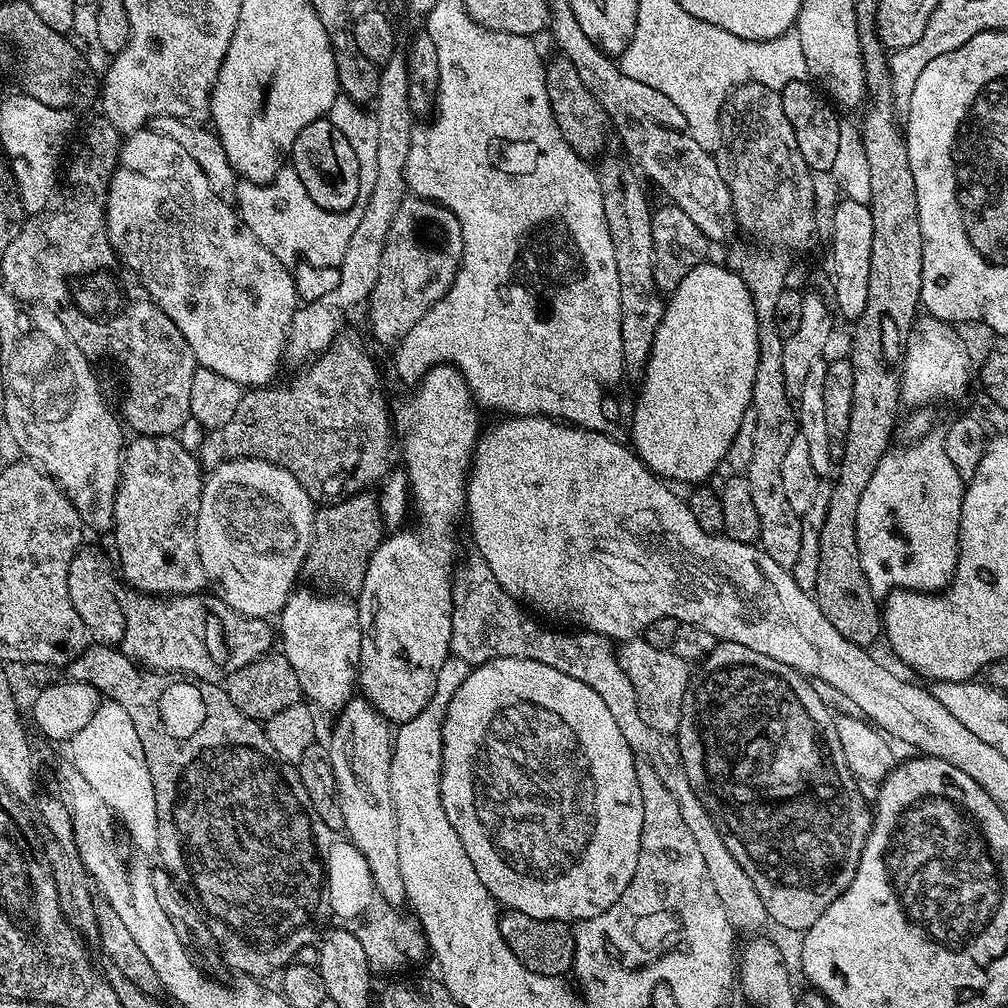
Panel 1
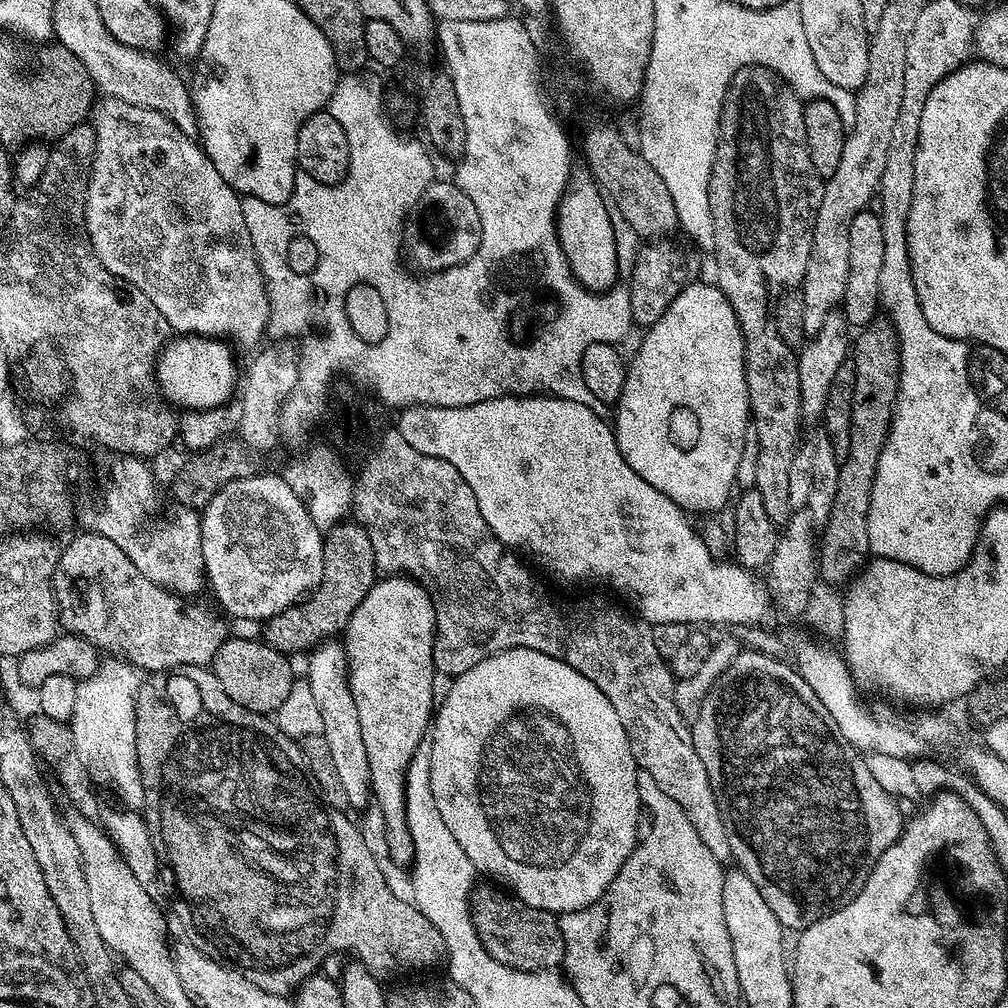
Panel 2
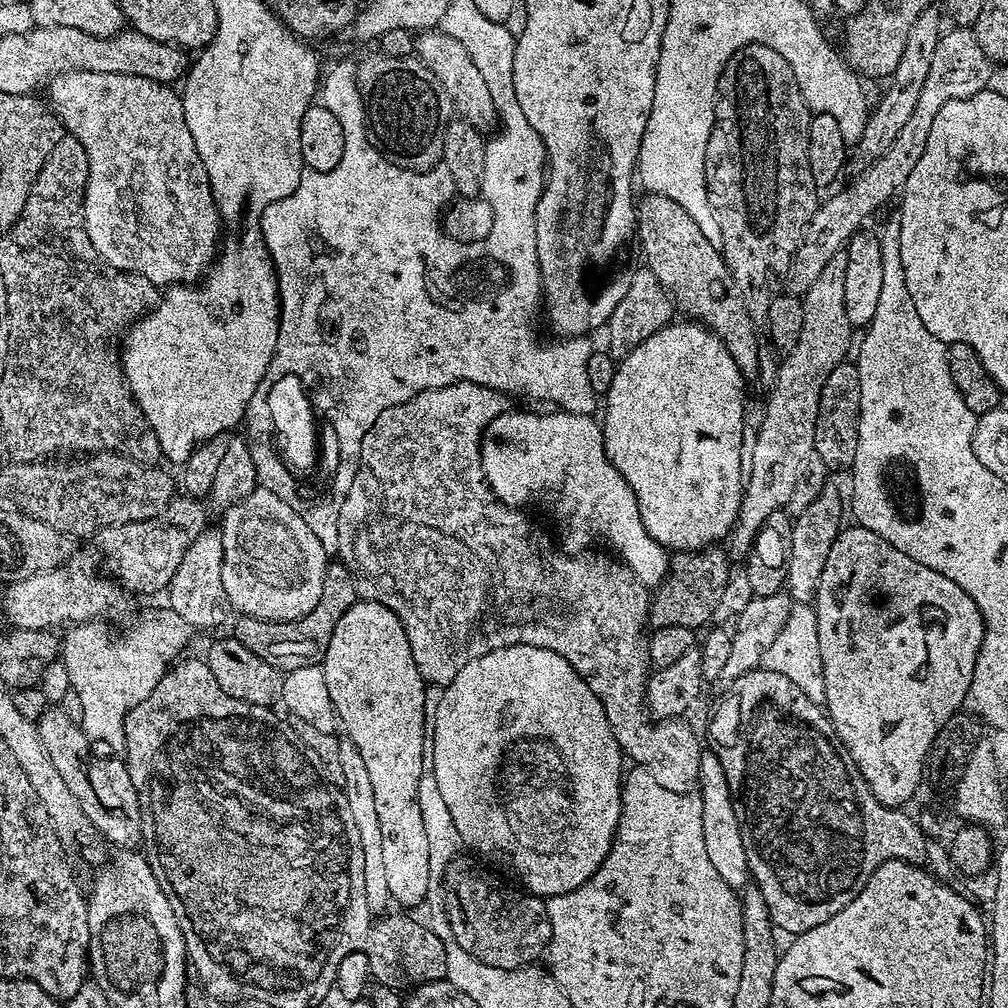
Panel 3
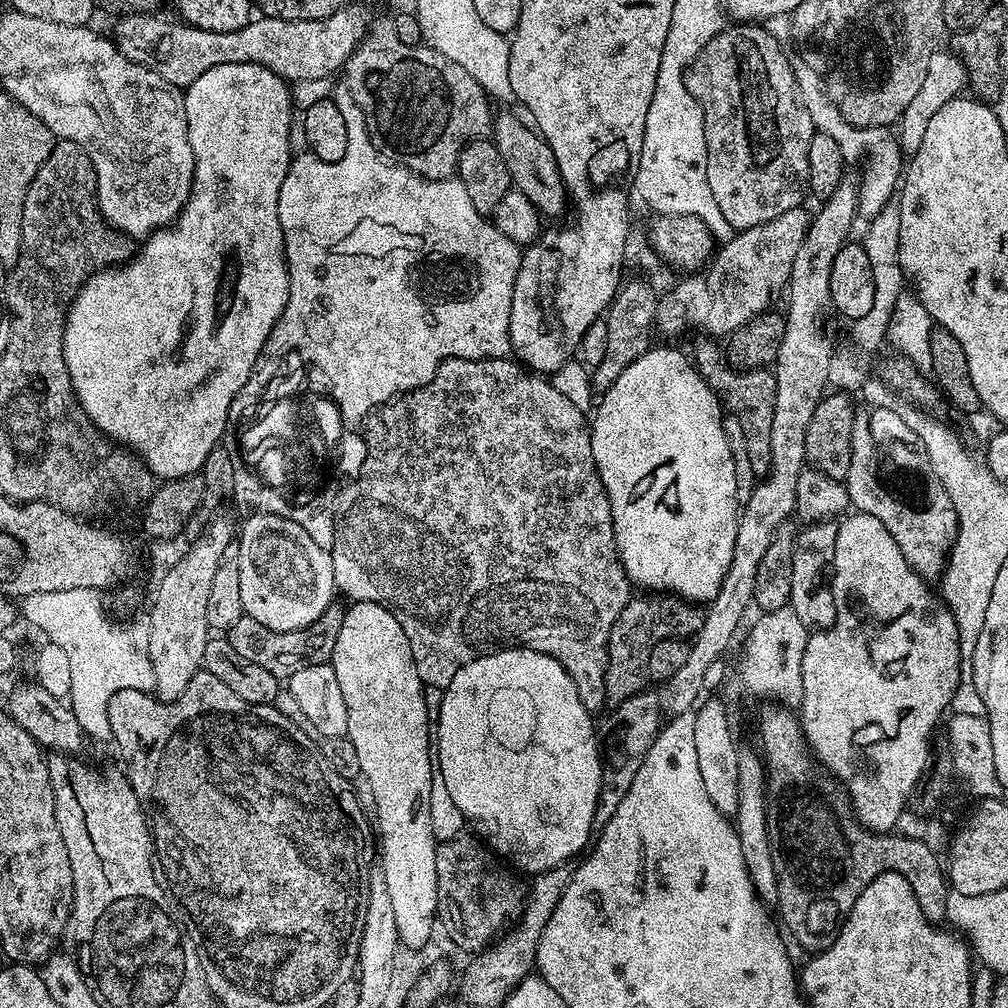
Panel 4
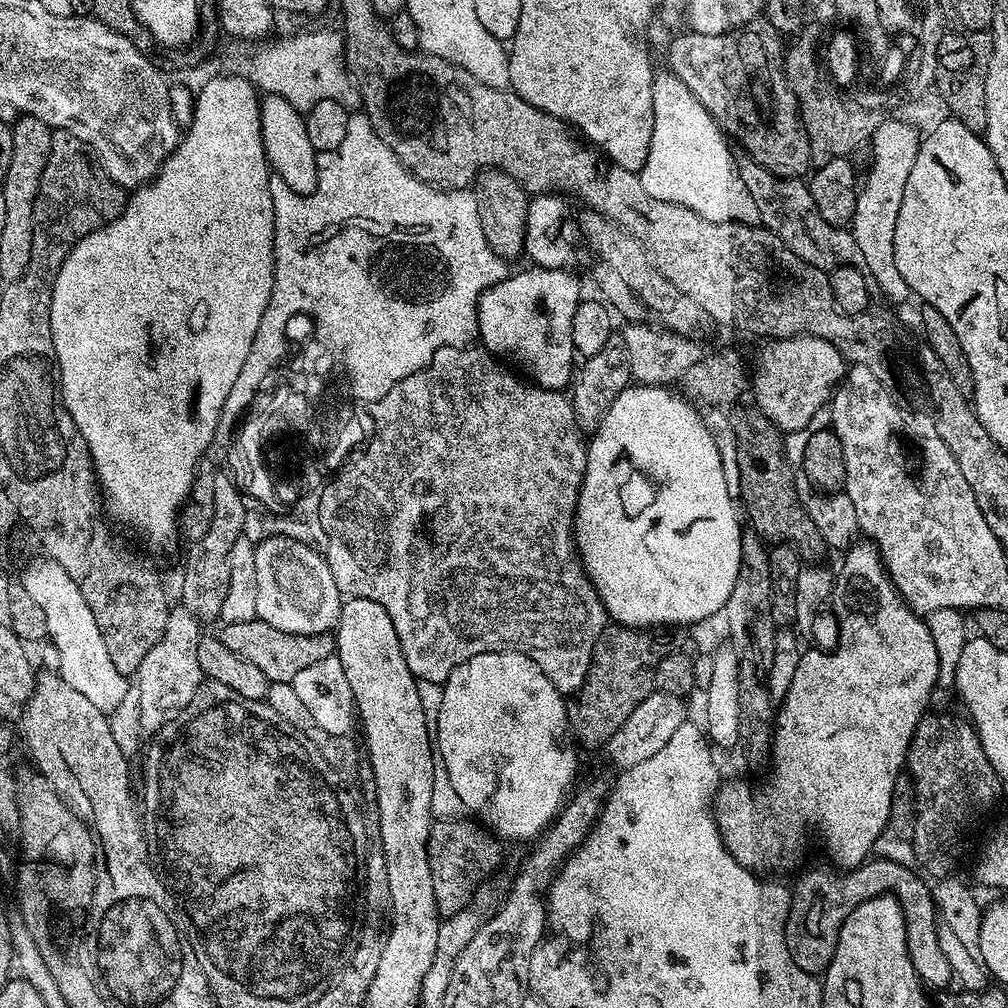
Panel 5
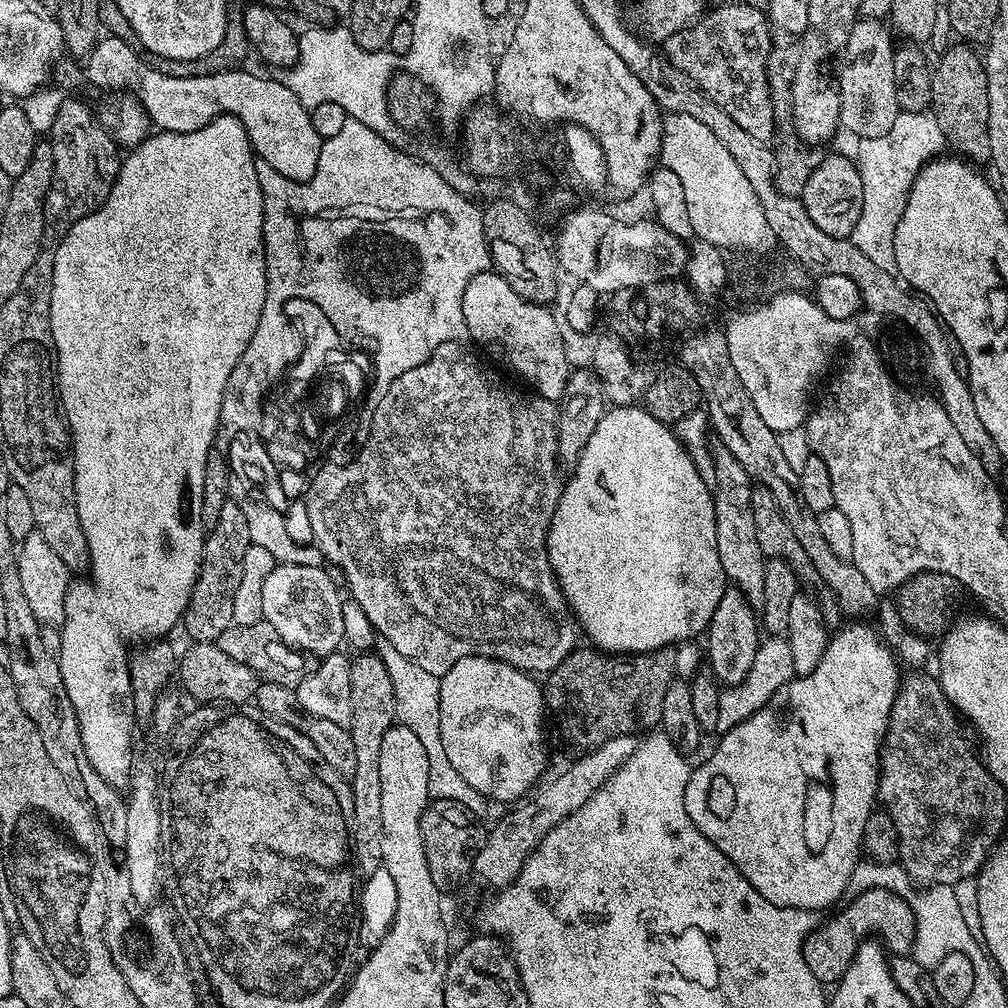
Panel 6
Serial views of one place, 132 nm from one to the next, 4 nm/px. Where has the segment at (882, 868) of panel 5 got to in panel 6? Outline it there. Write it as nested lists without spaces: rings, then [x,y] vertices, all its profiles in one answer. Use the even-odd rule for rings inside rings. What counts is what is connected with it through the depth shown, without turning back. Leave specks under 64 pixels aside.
[[[875,888],[855,893],[851,899],[841,912],[833,911],[833,916],[825,924],[823,921],[804,940],[804,961],[806,966],[810,966],[810,974],[828,986],[835,985],[844,977],[856,948],[865,938],[875,938],[892,956],[909,955],[914,946],[914,914],[902,897],[895,896],[889,888]]]

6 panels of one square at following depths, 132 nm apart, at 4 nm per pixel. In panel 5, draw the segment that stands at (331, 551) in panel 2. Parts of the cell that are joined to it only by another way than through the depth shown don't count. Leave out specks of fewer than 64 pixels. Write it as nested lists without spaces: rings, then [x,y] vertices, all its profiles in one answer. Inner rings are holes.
[[[257,619],[250,622],[230,622],[221,629],[218,635],[222,646],[241,656],[244,661],[258,666],[258,670],[262,670],[262,674],[266,674],[270,682],[290,684],[301,670],[307,670],[313,662],[322,662],[322,658],[330,658],[336,650],[336,638],[332,632],[290,634],[274,630],[274,626]]]

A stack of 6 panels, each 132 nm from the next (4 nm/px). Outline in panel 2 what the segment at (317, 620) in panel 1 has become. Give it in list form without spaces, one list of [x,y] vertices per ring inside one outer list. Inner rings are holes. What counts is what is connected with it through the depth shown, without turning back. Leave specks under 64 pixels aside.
[[[325,642],[318,644],[307,653],[306,659],[308,659],[306,679],[310,691],[314,694],[322,718],[322,734],[326,738],[326,743],[330,745],[330,755],[332,755],[335,768],[338,769],[338,779],[342,782],[342,790],[346,794],[349,805],[369,803],[372,792],[370,762],[366,758],[366,746],[362,743],[362,725],[358,722],[358,706],[354,706],[354,696],[350,694],[348,655],[344,652],[343,643]]]

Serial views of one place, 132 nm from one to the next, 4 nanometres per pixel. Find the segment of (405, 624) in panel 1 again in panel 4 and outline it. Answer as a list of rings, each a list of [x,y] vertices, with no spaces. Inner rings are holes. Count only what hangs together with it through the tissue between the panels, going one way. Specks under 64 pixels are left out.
[[[361,600],[353,603],[351,607],[345,611],[342,618],[342,630],[338,633],[338,642],[334,642],[334,654],[330,663],[335,677],[338,678],[338,690],[342,690],[342,699],[346,701],[346,726],[348,727],[346,739],[352,743],[355,752],[358,754],[360,776],[363,779],[368,779],[368,788],[372,791],[373,802],[376,803],[377,820],[374,820],[374,828],[378,833],[378,868],[386,878],[386,890],[390,890],[390,902],[394,906],[394,923],[398,926],[400,942],[405,949],[420,948],[431,938],[432,924],[434,928],[438,920],[436,915],[436,895],[438,894],[436,845],[438,838],[433,834],[430,826],[430,806],[428,805],[430,786],[434,779],[434,756],[430,751],[430,717],[424,701],[426,685],[421,682],[418,670],[414,666],[410,642],[406,638],[406,630],[402,630],[402,626],[398,626],[398,618],[394,618],[394,614],[390,614],[390,610],[386,610],[374,602]]]

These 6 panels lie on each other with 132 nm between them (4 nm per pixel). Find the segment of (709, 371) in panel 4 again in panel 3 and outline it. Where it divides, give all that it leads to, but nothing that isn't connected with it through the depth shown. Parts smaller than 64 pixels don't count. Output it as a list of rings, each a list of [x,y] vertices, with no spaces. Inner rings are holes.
[[[652,192],[641,200],[639,197],[635,210],[634,236],[637,241],[640,239],[643,263],[668,291],[673,305],[679,311],[681,308],[689,321],[699,321],[711,330],[724,343],[726,350],[730,350],[730,358],[734,358],[745,377],[755,377],[762,351],[762,345],[756,341],[758,326],[750,318],[744,296],[726,266],[721,249],[702,234],[691,211],[685,205],[683,208],[672,196]]]

